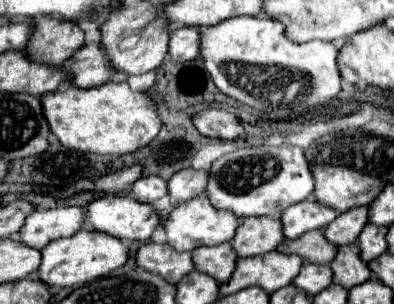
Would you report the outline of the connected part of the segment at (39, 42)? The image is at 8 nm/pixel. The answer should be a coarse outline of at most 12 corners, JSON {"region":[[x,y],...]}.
{"region":[[42,16],[26,50],[64,64],[84,46],[82,28]]}

